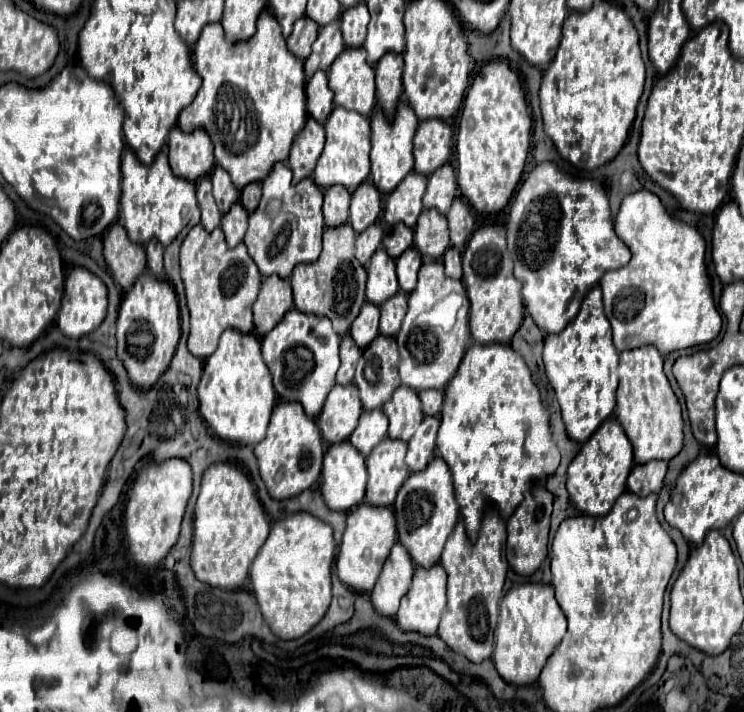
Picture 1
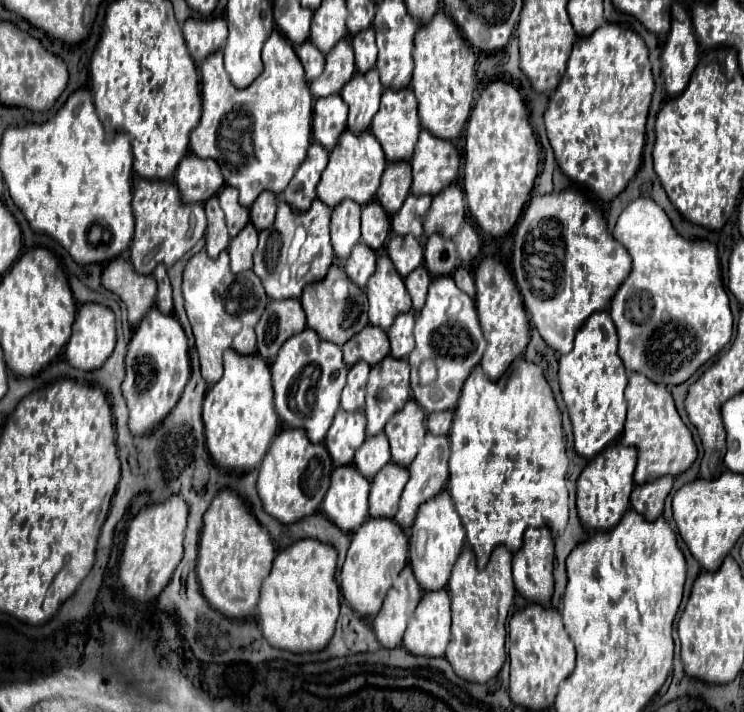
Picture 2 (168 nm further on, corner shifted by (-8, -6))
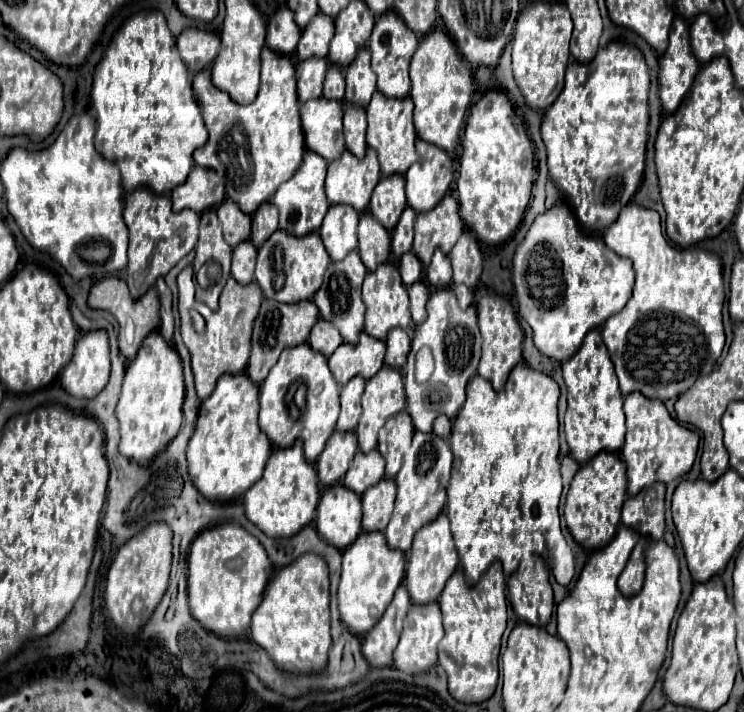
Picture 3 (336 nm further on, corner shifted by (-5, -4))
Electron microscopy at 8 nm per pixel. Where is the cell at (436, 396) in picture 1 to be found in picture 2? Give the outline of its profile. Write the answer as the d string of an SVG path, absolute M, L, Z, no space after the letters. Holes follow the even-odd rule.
M435 411L427 419L427 431L433 435L447 435L453 421L453 411Z

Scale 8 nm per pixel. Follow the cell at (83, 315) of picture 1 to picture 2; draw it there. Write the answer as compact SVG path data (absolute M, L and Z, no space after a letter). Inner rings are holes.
M97 303L79 305L73 335L65 347L65 359L81 371L103 367L115 347L115 315Z

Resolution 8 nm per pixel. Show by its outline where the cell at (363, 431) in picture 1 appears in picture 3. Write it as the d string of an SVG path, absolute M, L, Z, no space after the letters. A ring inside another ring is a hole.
M372 449L370 453L358 451L342 483L348 489L362 495L370 485L378 483L382 477L384 477L384 457L378 453L378 449Z

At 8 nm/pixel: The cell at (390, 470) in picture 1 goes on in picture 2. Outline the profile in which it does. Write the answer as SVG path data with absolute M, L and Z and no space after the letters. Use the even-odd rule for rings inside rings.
M387 463L371 481L369 491L369 515L371 517L387 517L393 519L399 507L401 491L409 481L409 473L405 467Z

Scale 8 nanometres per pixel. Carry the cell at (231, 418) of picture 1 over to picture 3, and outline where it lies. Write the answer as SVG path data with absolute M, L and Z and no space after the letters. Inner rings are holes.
M226 373L218 379L214 393L200 405L196 431L186 455L190 477L208 499L240 499L264 471L272 453L272 443L258 425L258 393L260 387L248 377L248 373Z

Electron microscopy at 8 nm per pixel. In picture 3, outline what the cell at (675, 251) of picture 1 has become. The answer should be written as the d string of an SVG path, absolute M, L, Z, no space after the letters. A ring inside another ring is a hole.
M634 203L626 205L620 211L618 219L606 229L604 243L618 255L628 257L634 263L636 273L632 297L628 299L624 309L608 317L608 321L602 327L602 337L616 367L620 389L624 395L640 391L646 397L654 397L660 401L674 399L684 391L688 391L696 383L696 379L708 375L722 353L724 347L722 263L716 255L706 253L702 249L678 251L672 245L668 245L668 241L662 235L662 223L658 211Z

